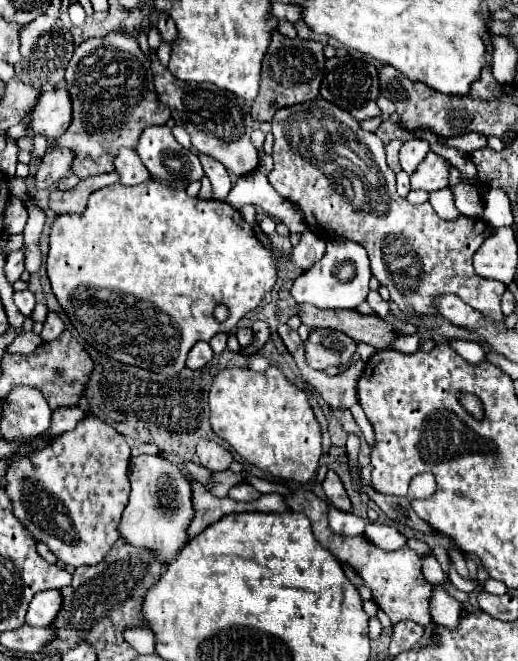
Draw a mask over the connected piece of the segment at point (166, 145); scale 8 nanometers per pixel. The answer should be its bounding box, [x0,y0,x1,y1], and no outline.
[136,126,204,182]

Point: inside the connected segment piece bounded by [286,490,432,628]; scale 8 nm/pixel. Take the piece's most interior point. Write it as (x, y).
(399, 588)

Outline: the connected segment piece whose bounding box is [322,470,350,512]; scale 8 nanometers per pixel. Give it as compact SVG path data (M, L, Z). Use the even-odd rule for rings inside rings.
M328 470L322 486L324 486L324 492L326 492L332 506L336 506L338 510L344 510L344 512L350 510L350 498L348 498L348 494L346 494L346 490L334 470Z

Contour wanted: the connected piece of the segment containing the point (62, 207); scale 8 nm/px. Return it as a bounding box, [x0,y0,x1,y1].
[48,172,118,214]

